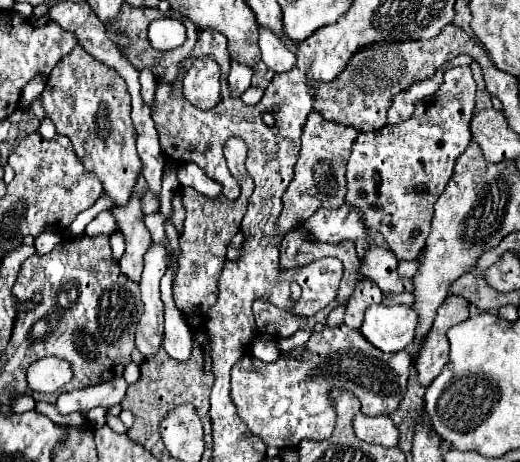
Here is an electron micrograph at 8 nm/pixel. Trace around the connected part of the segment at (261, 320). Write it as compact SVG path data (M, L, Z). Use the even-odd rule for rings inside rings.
M256 299L252 309L254 309L258 333L260 335L272 335L272 337L290 337L298 329L312 331L312 327L316 323L324 323L326 315L332 311L328 305L322 311L318 311L314 317L296 317L292 313L286 313L286 311L274 307L266 299Z

